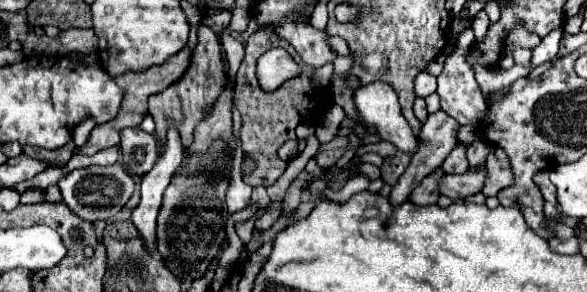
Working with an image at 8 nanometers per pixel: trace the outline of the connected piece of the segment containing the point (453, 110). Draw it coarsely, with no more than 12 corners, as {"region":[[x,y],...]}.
{"region":[[465,30],[437,78],[441,110],[479,126],[487,100],[467,64]]}

